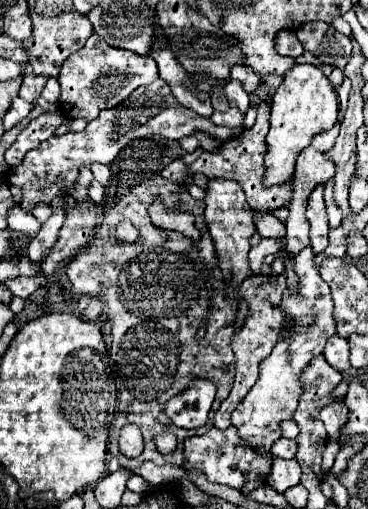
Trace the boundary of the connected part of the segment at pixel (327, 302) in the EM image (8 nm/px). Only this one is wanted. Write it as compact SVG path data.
M303 249L295 259L295 273L299 275L299 293L293 295L289 289L283 295L283 309L295 319L291 335L281 339L273 353L259 365L259 379L247 393L247 397L237 405L231 417L231 425L237 429L239 437L251 445L261 455L269 455L271 445L281 439L281 421L291 419L297 409L297 399L303 393L299 375L303 367L317 355L323 353L327 337L335 333L333 321L333 299L329 285L319 277L319 269L313 263L313 249Z

